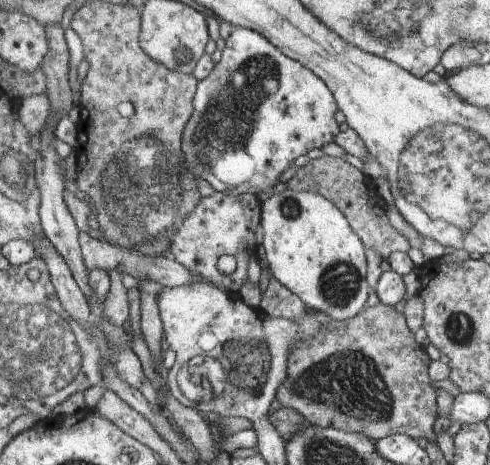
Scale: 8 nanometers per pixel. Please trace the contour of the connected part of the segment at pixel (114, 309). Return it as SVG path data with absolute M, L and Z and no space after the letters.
M121 269L110 271L112 286L108 296L105 299L105 317L116 326L127 323L129 319L129 295L127 295L127 287L123 283L123 273Z

